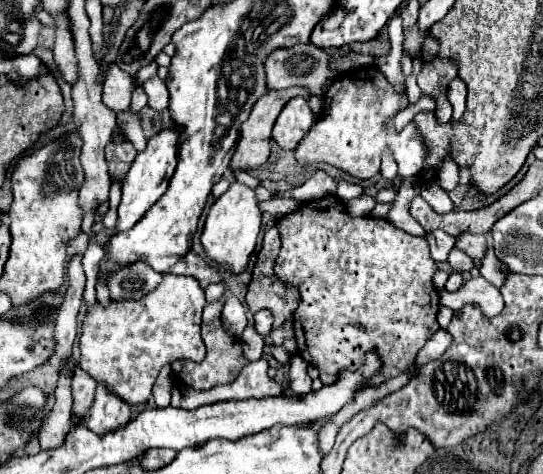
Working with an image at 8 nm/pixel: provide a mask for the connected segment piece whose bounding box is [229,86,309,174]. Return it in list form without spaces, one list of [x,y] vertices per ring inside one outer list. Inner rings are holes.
[[[291,86],[287,90],[269,90],[265,96],[261,96],[257,100],[257,104],[253,106],[249,118],[243,122],[241,126],[241,132],[239,132],[239,140],[237,140],[237,146],[235,146],[235,154],[231,158],[231,172],[237,174],[237,172],[247,172],[247,170],[255,170],[255,168],[261,168],[263,164],[267,164],[269,160],[269,154],[271,154],[271,146],[269,146],[269,140],[271,140],[271,130],[273,130],[273,124],[281,112],[281,108],[295,96],[303,96],[303,98],[309,98],[309,92],[305,88],[299,88],[299,86]]]

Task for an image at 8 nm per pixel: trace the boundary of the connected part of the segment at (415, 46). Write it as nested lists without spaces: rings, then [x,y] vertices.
[[[417,26],[407,30],[405,32],[405,44],[403,44],[403,50],[407,50],[411,56],[415,56],[423,46],[423,36],[417,32]]]

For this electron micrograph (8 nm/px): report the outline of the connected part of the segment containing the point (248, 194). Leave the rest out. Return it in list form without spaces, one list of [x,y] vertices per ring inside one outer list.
[[[233,182],[229,190],[215,200],[215,204],[209,208],[203,234],[201,234],[201,244],[205,248],[205,254],[217,262],[223,270],[229,274],[243,274],[247,270],[247,262],[251,252],[255,250],[257,234],[261,230],[261,212],[257,208],[257,198],[255,192],[241,182]]]

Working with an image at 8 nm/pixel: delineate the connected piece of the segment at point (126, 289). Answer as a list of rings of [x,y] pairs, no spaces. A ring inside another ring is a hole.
[[[139,260],[131,266],[127,266],[125,270],[119,270],[117,274],[109,276],[109,292],[111,292],[111,300],[121,302],[121,300],[139,300],[145,294],[153,292],[159,282],[163,280],[163,276],[159,272],[155,272],[153,268],[149,268],[147,262]]]

